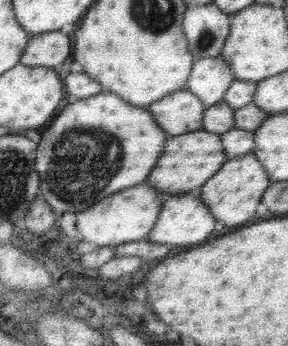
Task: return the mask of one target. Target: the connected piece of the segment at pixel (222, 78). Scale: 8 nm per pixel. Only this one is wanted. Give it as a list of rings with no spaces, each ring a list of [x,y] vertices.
[[[220,56],[205,57],[194,61],[185,89],[194,93],[208,108],[221,102],[235,81],[229,65]]]

